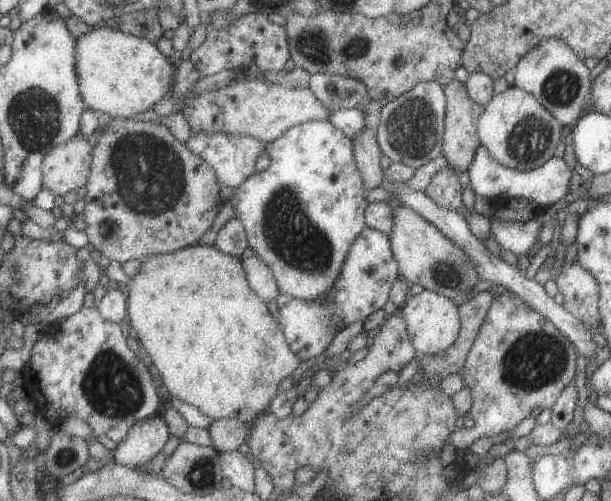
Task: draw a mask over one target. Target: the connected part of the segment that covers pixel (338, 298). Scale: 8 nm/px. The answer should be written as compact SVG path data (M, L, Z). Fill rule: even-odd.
M363 228L345 256L335 286L323 300L303 302L279 293L275 300L279 311L277 320L287 347L302 360L319 356L338 331L353 322L365 321L367 316L385 306L389 290L398 276L398 265L393 259L388 237L377 230Z

